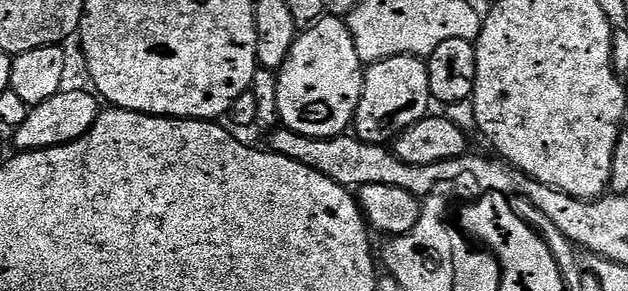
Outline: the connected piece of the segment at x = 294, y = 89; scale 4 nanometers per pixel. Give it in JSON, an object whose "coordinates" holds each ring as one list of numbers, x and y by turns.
{"coordinates":[[340,17,319,19,303,33,297,34,296,43,288,54,288,60,279,68,278,109,285,128,312,138,334,138,343,135,353,126,356,110,364,92,365,60,361,59,352,30]]}

